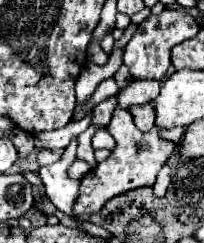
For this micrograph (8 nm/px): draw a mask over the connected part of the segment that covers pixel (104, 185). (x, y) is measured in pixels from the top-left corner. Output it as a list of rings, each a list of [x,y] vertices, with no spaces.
[[[120,106],[114,108],[112,112],[112,120],[106,126],[106,130],[112,134],[118,134],[116,140],[116,148],[112,150],[112,156],[104,162],[98,164],[98,168],[90,170],[82,182],[80,182],[80,196],[76,200],[74,212],[76,216],[84,216],[84,214],[96,214],[104,208],[104,204],[108,200],[112,200],[114,196],[120,196],[128,190],[136,190],[136,188],[144,188],[144,186],[152,186],[156,180],[158,170],[166,164],[166,160],[172,156],[172,152],[176,150],[174,142],[162,140],[158,138],[158,128],[152,128],[150,132],[140,132],[134,122],[132,122],[132,114]]]

